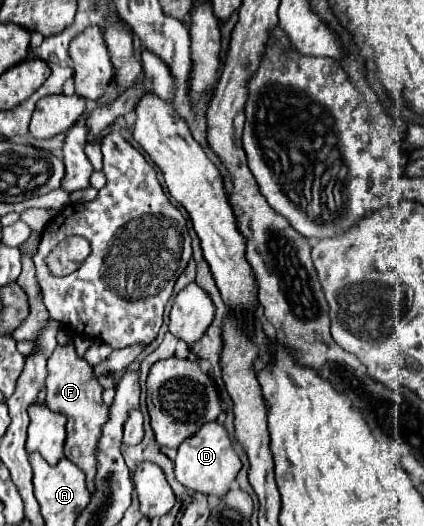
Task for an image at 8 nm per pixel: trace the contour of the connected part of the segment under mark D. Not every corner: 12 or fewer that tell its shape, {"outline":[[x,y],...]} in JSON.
{"outline":[[225,426],[187,438],[175,478],[223,496],[241,470]]}

